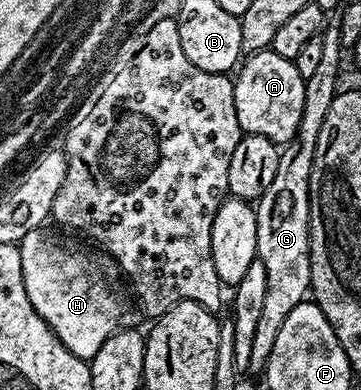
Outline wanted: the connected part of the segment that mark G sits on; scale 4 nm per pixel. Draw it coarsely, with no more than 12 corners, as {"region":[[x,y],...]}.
{"region":[[326,22],[297,135],[259,196],[265,300],[250,372],[311,291],[309,171],[340,92],[341,23]]}

